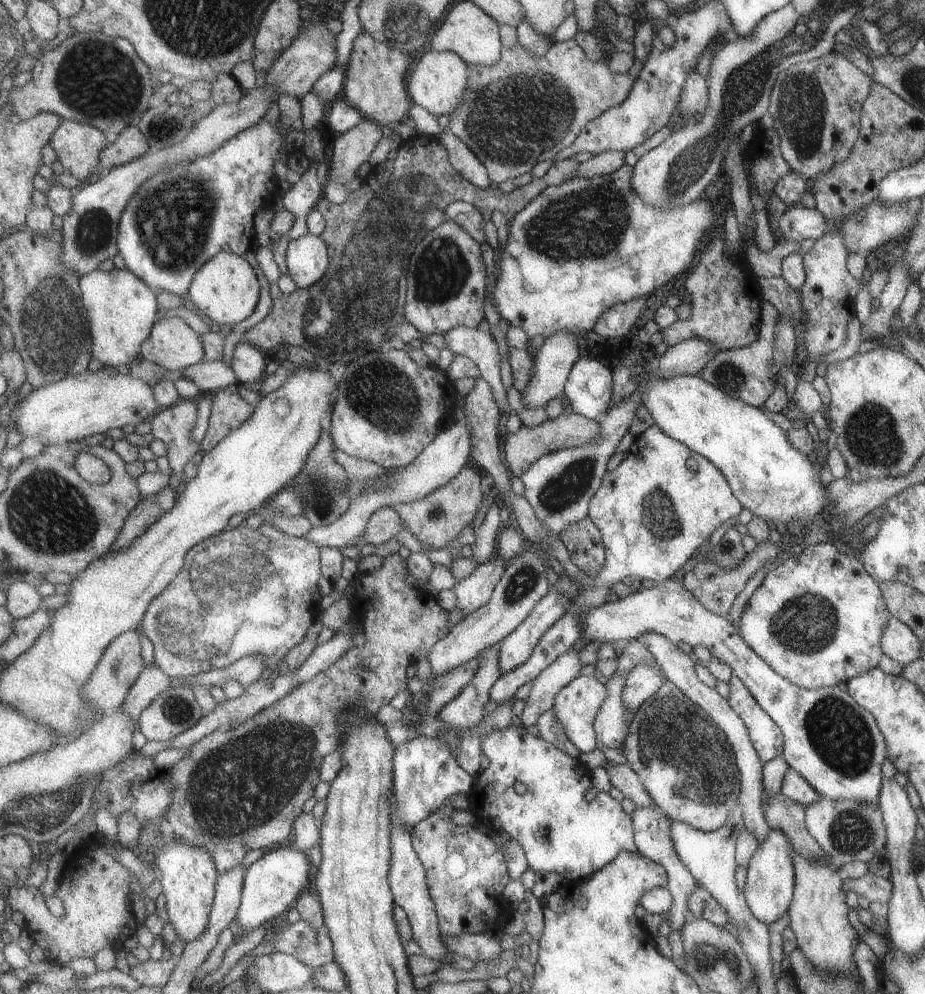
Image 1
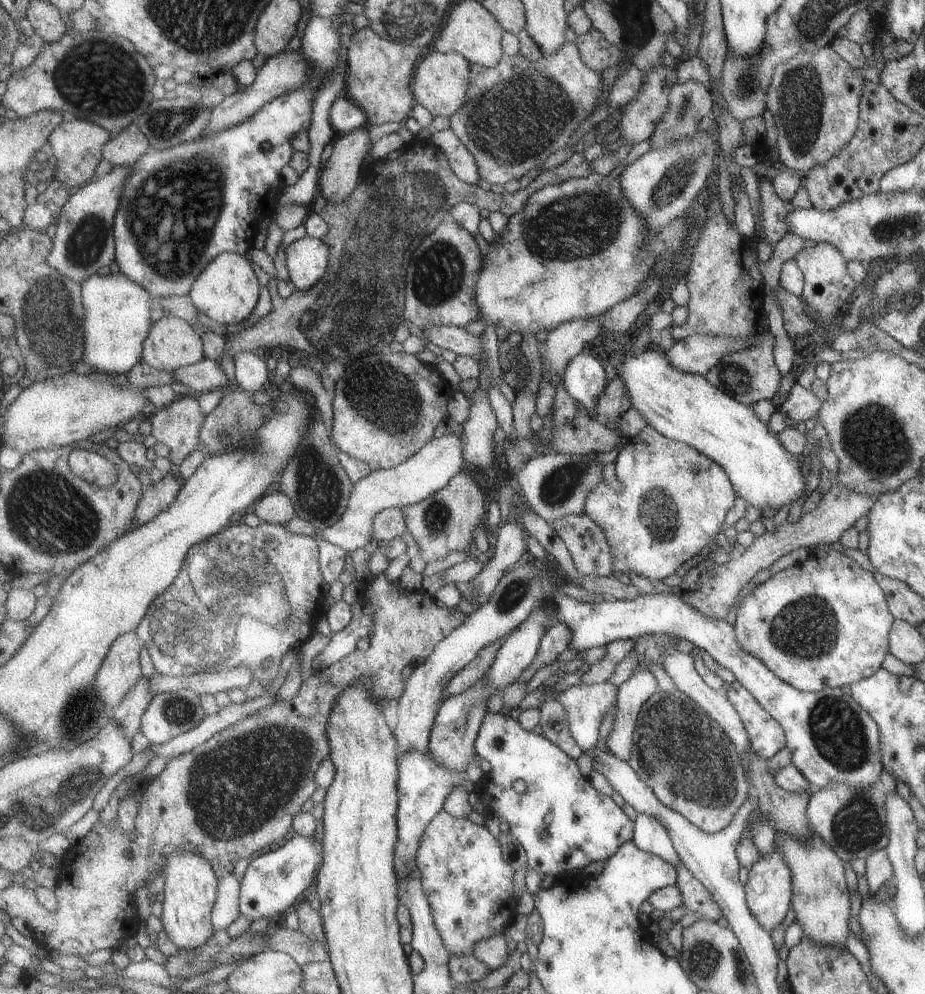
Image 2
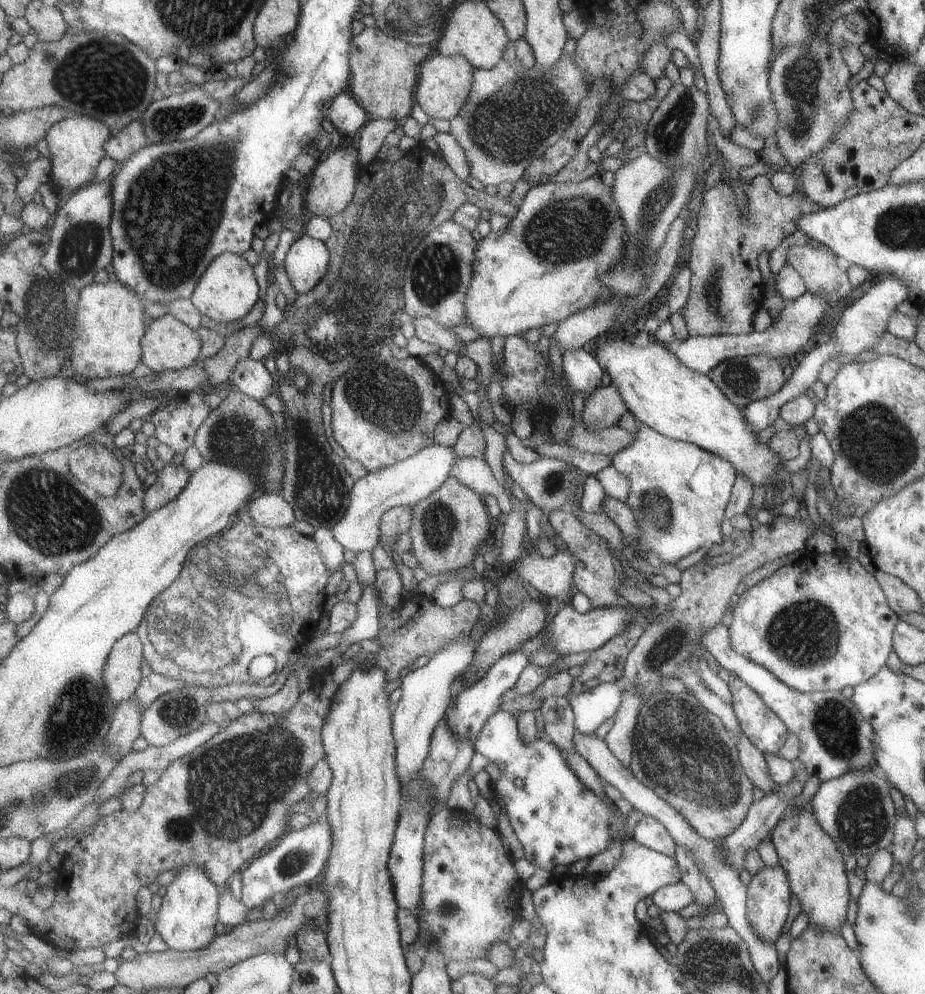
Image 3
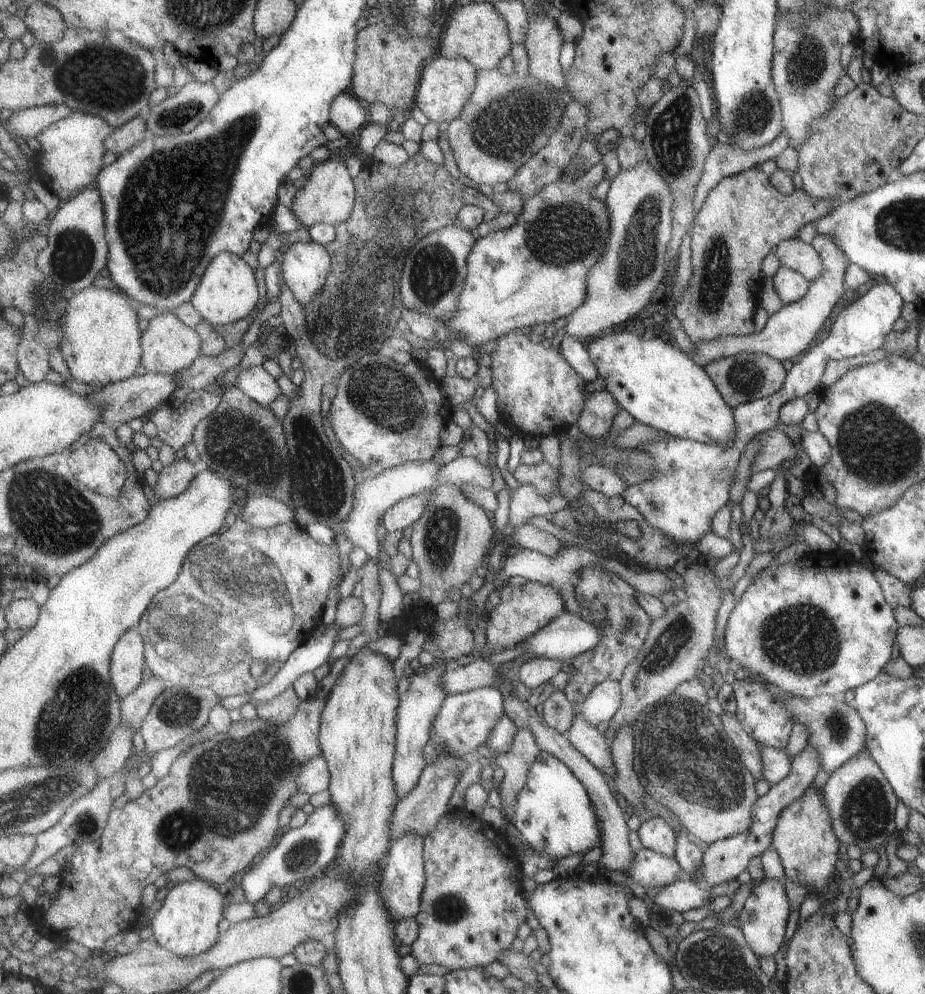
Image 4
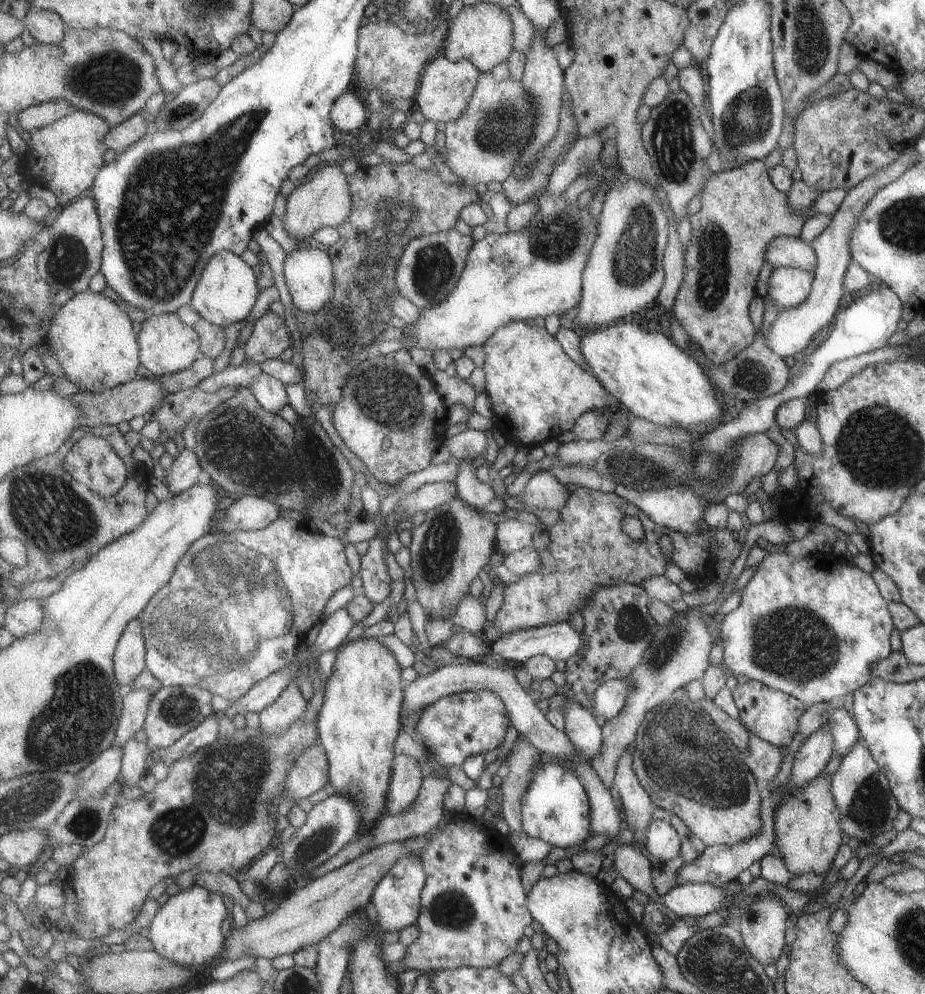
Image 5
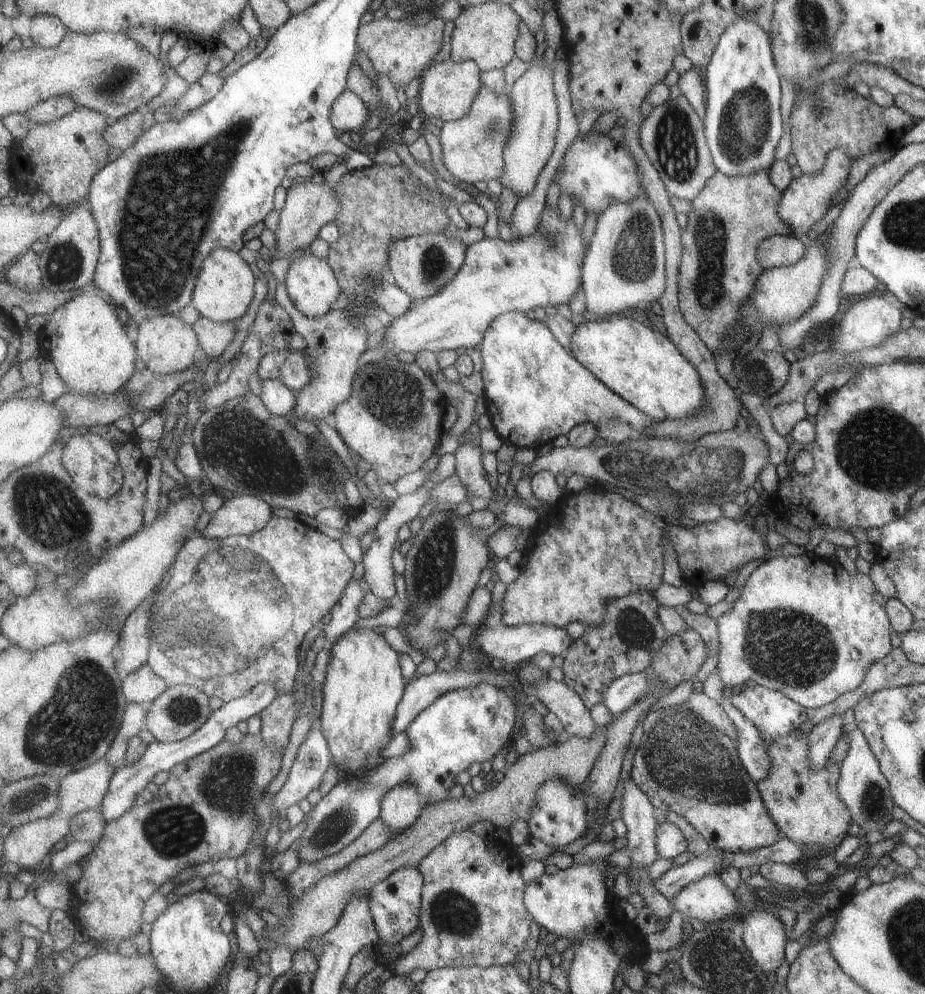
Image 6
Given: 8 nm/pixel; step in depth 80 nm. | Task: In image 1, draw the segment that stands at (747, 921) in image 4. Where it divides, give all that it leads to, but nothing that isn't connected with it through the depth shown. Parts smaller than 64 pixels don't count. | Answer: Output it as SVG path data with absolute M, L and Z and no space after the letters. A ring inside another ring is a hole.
M770 828L766 838L758 843L755 852L749 859L742 891L752 915L766 925L781 918L793 898L794 865L793 858L790 856L791 851L793 848L786 836L782 832Z

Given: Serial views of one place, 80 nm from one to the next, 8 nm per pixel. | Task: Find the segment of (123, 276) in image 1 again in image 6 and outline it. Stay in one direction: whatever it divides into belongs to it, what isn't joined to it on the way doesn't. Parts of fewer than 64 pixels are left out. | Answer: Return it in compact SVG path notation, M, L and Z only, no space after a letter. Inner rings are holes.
M83 291L73 297L67 304L61 305L44 327L43 348L49 350L50 360L53 362L59 377L67 386L67 392L79 394L110 395L121 391L129 379L137 372L135 359L137 358L136 343L131 342L123 322L117 316L115 305L111 304L98 292Z

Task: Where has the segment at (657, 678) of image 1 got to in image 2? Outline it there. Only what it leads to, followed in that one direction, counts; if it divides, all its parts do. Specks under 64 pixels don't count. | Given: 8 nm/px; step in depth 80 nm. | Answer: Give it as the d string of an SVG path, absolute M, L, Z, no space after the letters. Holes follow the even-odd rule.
M635 671L618 686L614 726L604 743L608 752L619 760L626 762L629 758L639 708L657 690L655 678L649 671Z

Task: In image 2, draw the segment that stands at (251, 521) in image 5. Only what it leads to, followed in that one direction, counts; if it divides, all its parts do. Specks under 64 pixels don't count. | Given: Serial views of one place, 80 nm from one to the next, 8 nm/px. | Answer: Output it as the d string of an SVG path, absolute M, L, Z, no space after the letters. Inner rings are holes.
M278 489L264 494L258 500L254 512L261 522L283 526L293 520L297 514L290 496Z

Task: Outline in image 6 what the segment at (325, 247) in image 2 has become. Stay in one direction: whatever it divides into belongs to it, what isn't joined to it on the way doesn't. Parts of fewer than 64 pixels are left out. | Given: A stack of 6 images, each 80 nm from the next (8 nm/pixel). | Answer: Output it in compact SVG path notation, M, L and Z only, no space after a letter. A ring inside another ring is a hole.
M313 252L293 260L285 280L290 299L308 317L326 315L343 291L329 260L317 258Z

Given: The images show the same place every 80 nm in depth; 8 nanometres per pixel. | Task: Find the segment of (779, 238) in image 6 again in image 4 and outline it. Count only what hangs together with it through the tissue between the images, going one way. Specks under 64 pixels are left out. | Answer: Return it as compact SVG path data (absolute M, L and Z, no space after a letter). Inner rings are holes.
M797 237L779 241L772 250L779 259L781 267L802 273L808 282L814 281L822 272L823 260L810 244L804 243Z

